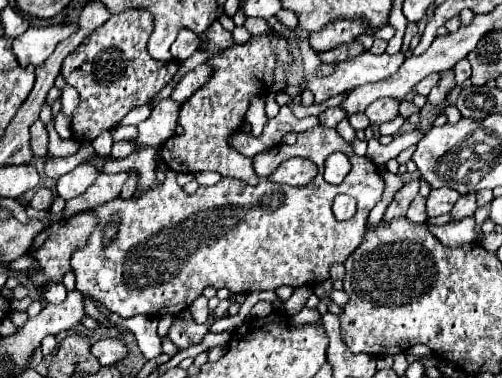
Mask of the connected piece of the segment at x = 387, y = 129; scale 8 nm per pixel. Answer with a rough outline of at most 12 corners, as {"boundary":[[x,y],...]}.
{"boundary":[[403,116],[383,122],[381,136],[393,136],[405,122]]}

